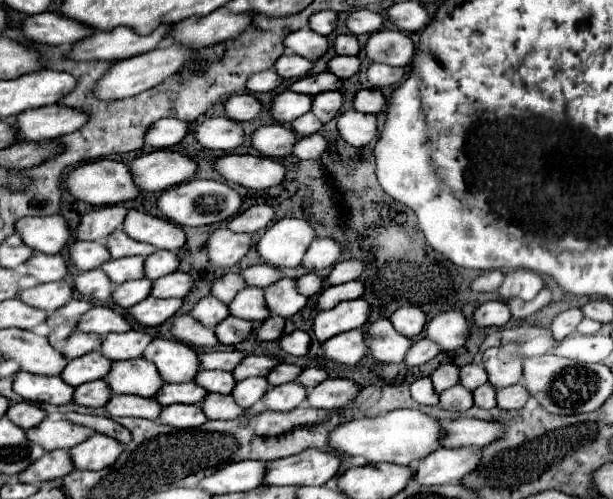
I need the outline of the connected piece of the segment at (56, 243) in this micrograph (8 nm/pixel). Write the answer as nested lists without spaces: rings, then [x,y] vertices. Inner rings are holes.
[[[64,216],[24,218],[18,220],[16,232],[30,248],[42,254],[60,254],[72,236],[72,228]]]

